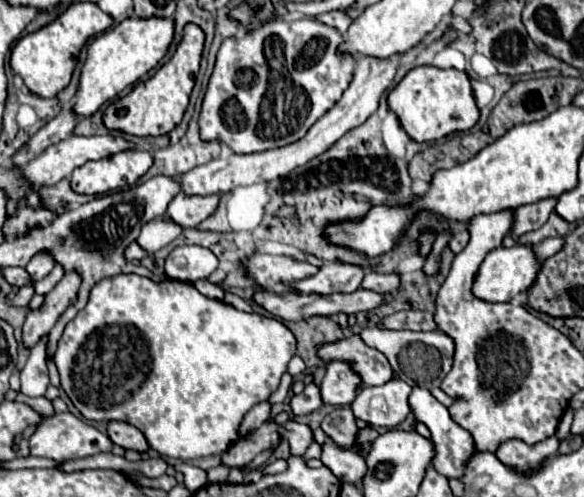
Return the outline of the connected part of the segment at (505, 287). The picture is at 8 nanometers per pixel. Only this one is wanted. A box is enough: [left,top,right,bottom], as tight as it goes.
[474,245,542,303]

